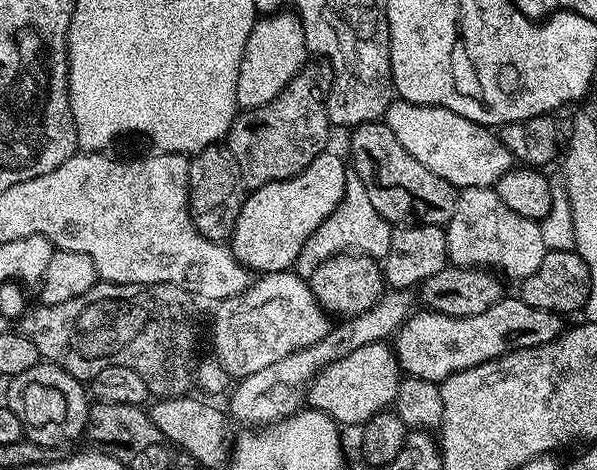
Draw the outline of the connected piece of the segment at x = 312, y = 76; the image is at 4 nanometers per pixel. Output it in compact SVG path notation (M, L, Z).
M314 62L304 64L300 72L287 83L285 90L281 90L281 94L277 94L277 98L273 98L273 102L240 111L236 115L231 129L227 131L225 146L230 150L232 158L235 159L235 167L239 169L239 177L243 180L244 189L254 190L269 182L293 178L297 174L301 174L301 170L305 170L305 166L309 166L309 162L313 162L313 158L328 151L327 135L333 131L333 125L331 119L327 117L325 97L329 94L333 77L330 64L315 63L319 64L314 64Z

